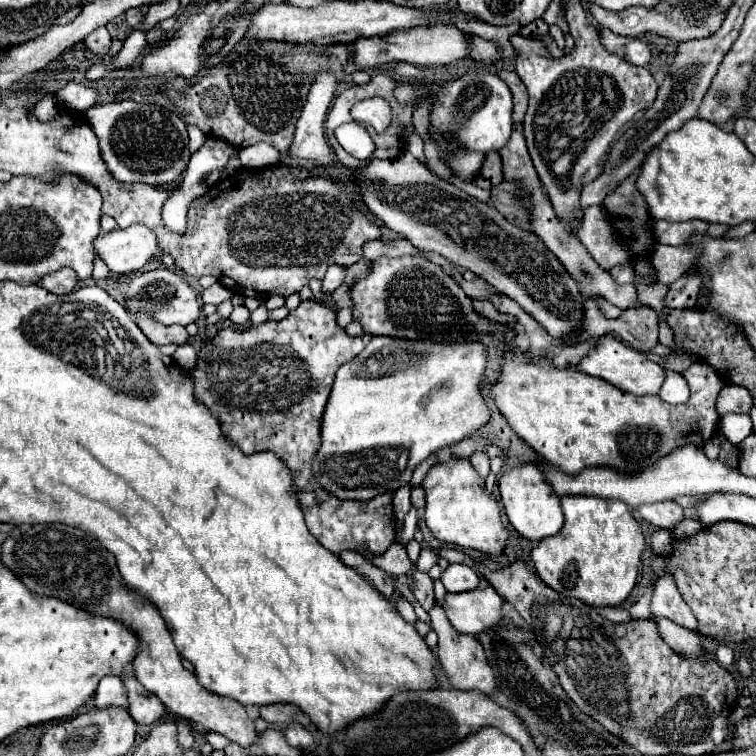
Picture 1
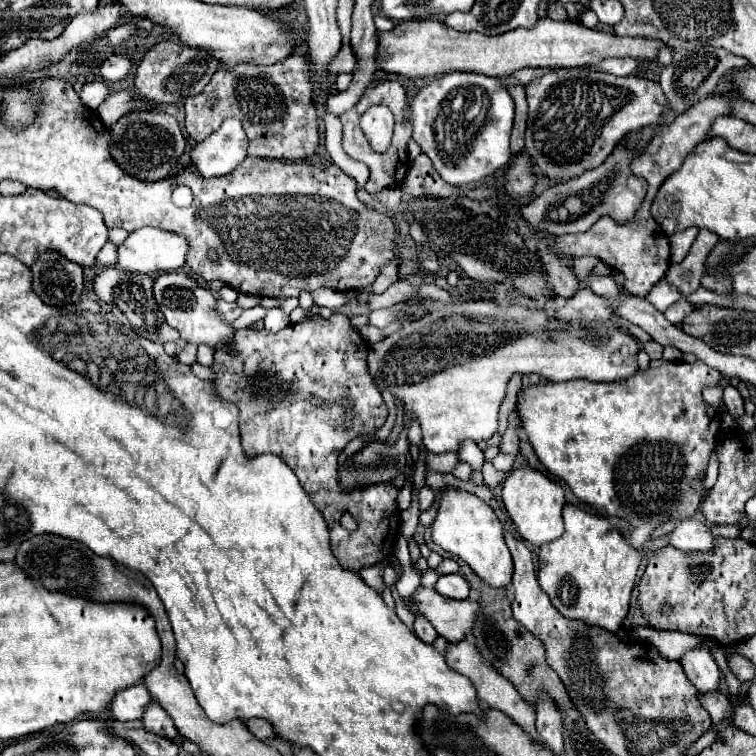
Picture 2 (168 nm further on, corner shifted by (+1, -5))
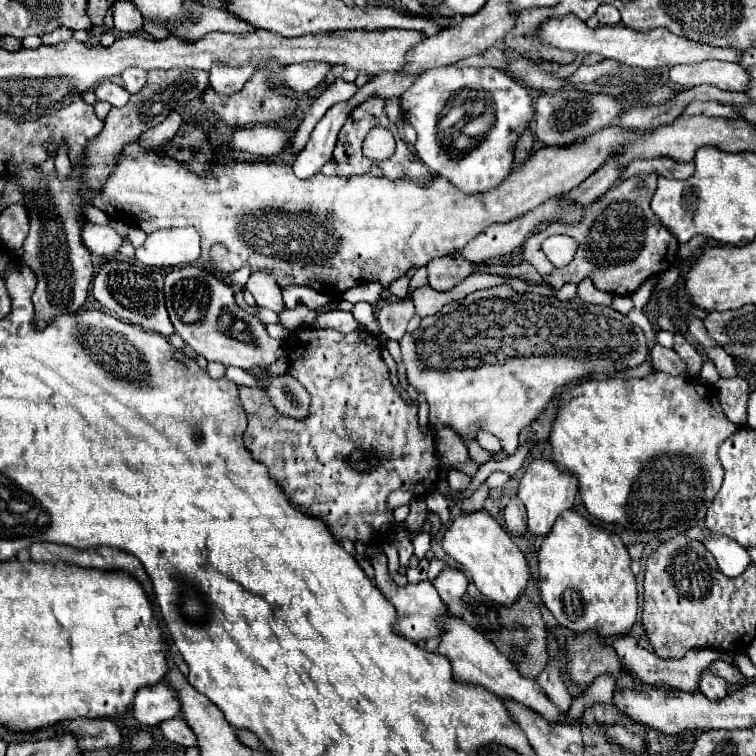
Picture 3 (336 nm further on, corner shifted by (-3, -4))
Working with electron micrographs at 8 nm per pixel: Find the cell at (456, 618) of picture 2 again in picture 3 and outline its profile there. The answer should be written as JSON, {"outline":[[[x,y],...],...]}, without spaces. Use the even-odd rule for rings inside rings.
{"outline":[[[380,553],[374,557],[374,571],[376,571],[376,587],[380,589],[380,593],[392,603],[392,607],[398,613],[398,623],[394,625],[394,631],[414,643],[430,639],[430,637],[438,637],[440,635],[440,627],[438,627],[438,619],[442,619],[442,615],[446,615],[446,607],[442,603],[442,599],[438,597],[438,593],[434,591],[434,585],[430,581],[422,581],[422,583],[408,583],[404,587],[398,587],[390,575],[388,575],[388,567],[386,567],[386,555]]]}

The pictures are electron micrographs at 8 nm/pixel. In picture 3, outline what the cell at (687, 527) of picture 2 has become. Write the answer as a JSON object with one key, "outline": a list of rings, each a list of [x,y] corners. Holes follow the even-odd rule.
{"outline":[[[710,535],[704,541],[704,545],[716,557],[718,567],[726,577],[738,577],[752,565],[748,551],[744,547],[738,547],[738,543],[734,543],[732,539],[726,537],[714,539],[714,535]]]}

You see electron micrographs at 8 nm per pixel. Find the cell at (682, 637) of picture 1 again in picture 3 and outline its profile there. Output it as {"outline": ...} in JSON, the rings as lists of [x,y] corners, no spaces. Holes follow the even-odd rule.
{"outline":[[[702,675],[700,679],[700,693],[710,701],[720,701],[728,695],[728,685],[724,679],[718,679],[716,675]]]}

